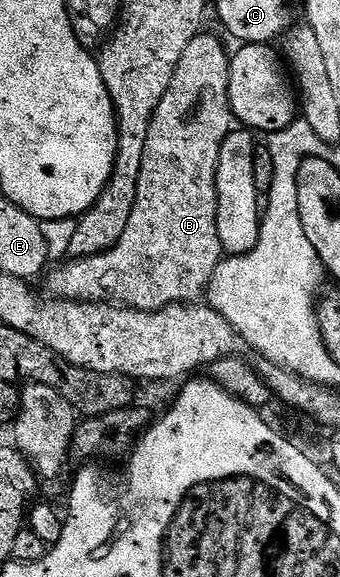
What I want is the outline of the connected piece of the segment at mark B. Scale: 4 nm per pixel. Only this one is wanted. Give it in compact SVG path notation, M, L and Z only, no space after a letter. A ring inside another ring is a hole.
M203 33L190 42L188 45L188 49L184 53L184 57L180 61L180 65L176 69L176 73L174 74L174 80L172 81L172 85L168 89L168 93L164 97L164 101L160 101L160 105L156 113L154 114L154 120L152 121L152 125L148 129L148 141L146 142L146 148L144 149L144 153L142 154L142 172L140 173L140 177L138 178L138 192L136 193L136 197L134 198L134 208L132 209L132 217L128 221L128 229L124 229L124 237L120 237L120 241L117 245L111 249L110 251L103 251L100 255L91 255L85 259L77 259L75 261L67 262L65 265L67 267L62 267L59 271L51 270L49 272L50 280L47 281L46 287L51 296L55 299L65 299L65 300L73 300L79 303L105 303L109 305L113 305L116 307L131 307L132 309L136 309L137 311L162 311L166 307L176 307L179 305L194 305L199 302L198 299L207 294L208 288L210 286L210 279L216 273L216 269L218 268L218 264L222 262L224 258L224 252L222 249L222 242L220 241L220 237L218 236L218 162L221 159L222 153L222 146L224 145L227 137L230 135L232 128L235 126L236 120L234 117L234 112L230 109L230 60L231 56L228 54L226 55L226 47L224 44L221 43L220 40L217 39L214 35L209 35L209 33Z

